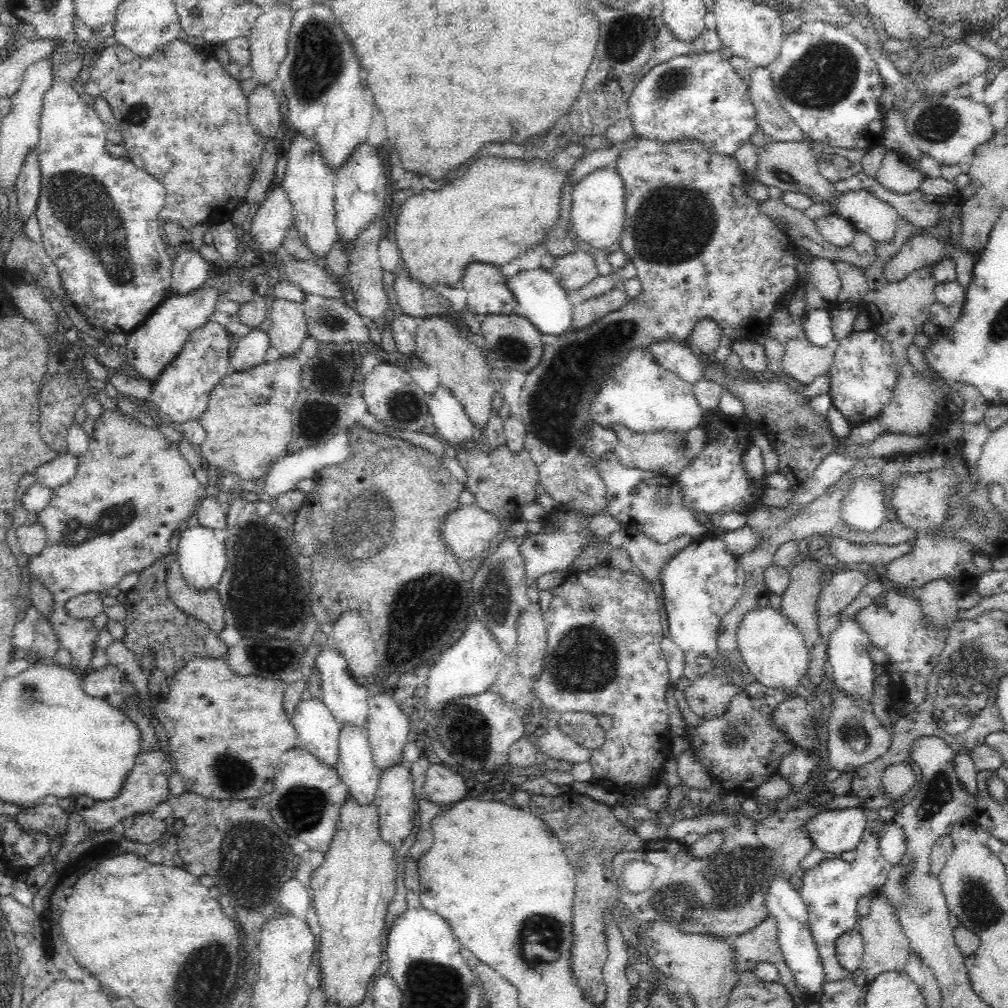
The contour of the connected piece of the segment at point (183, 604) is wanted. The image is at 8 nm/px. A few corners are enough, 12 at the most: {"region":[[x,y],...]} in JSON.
{"region":[[176,557],[166,561],[169,598],[220,634],[227,621],[219,592],[198,593]]}

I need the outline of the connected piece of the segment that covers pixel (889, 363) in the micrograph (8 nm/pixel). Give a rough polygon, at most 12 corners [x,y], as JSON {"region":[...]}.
{"region":[[873,330],[841,338],[830,399],[852,426],[877,418],[898,382]]}

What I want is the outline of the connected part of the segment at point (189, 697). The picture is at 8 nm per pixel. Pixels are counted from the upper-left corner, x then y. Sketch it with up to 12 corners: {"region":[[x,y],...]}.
{"region":[[189,660],[156,716],[185,790],[270,794],[299,737],[279,678]]}

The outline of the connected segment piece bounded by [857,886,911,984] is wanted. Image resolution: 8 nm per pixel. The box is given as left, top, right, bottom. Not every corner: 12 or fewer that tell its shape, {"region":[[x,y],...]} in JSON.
{"region":[[881,886],[859,917],[867,983],[904,971],[911,947]]}

